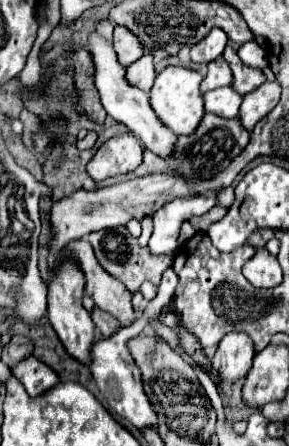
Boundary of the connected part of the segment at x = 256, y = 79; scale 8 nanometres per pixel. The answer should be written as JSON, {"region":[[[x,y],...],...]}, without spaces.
{"region":[[[231,46],[225,48],[223,56],[225,56],[225,60],[229,62],[231,72],[233,72],[233,84],[231,84],[231,86],[233,86],[233,90],[237,90],[241,96],[245,96],[245,94],[257,90],[257,88],[265,82],[263,72],[261,72],[261,70],[255,70],[255,68],[249,68],[247,64],[243,64],[241,58],[237,56],[237,52],[235,52]]]}

